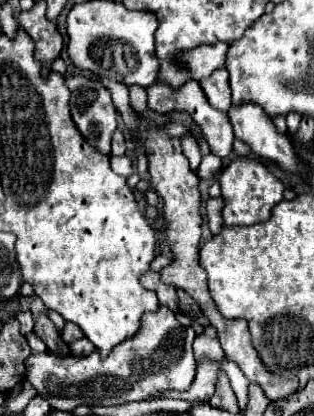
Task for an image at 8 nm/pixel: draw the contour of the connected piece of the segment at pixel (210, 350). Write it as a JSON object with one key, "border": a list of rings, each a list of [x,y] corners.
{"border":[[[205,330],[201,336],[195,338],[195,358],[201,360],[203,356],[207,356],[211,360],[219,360],[225,356],[219,346],[215,330]]]}

